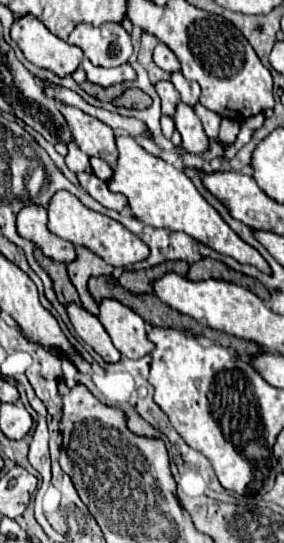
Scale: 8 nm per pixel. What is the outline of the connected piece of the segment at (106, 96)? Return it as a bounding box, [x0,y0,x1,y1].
[80,81,124,101]

